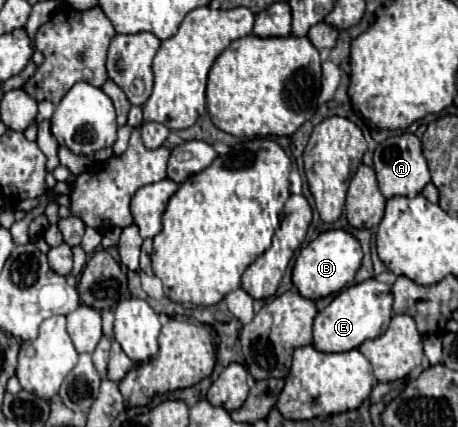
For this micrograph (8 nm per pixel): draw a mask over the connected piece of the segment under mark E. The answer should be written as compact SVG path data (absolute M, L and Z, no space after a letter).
M369 278L365 282L341 290L333 298L333 302L315 316L313 346L321 352L347 352L359 348L365 340L377 338L387 330L389 320L393 316L391 304L393 304L391 286L375 278Z

